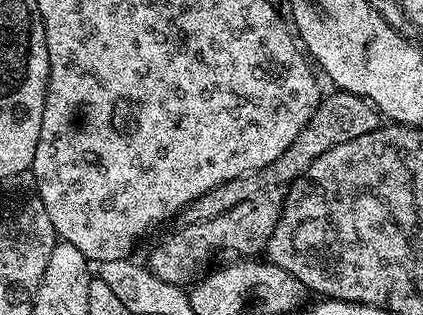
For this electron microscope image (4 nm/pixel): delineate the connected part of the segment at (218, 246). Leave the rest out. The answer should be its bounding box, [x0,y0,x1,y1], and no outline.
[146,189,284,288]

